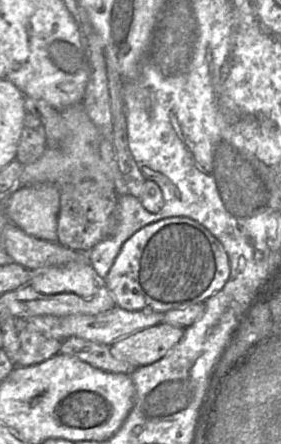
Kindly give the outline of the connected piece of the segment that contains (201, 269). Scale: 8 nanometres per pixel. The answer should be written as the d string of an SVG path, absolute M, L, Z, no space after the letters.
M183 216L163 218L136 231L121 247L104 285L117 307L160 311L204 303L230 275L228 254L203 225Z

